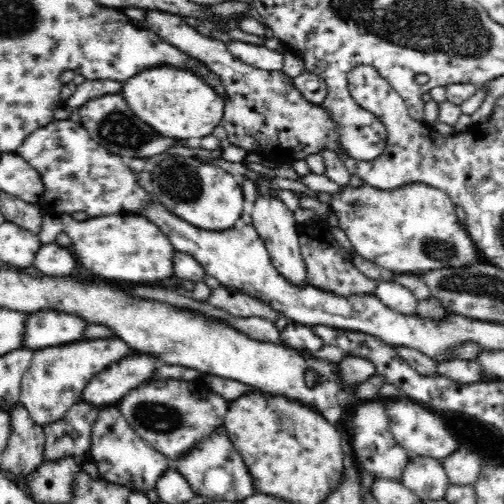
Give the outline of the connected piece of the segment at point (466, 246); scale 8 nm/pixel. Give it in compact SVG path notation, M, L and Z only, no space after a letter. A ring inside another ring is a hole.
M368 183L359 187L348 184L331 194L329 206L354 253L393 273L418 275L484 262L464 223L458 221L455 204L440 189L422 183L392 190L374 188Z

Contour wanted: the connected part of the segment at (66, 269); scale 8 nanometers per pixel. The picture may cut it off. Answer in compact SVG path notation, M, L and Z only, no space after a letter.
M55 242L42 244L34 256L34 266L44 275L71 276L76 274L77 259L70 248Z

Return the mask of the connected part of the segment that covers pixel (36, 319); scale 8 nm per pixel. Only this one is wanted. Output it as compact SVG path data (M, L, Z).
M44 309L33 312L30 318L26 318L22 341L28 349L38 350L87 340L84 338L84 330L88 325L88 321L80 316Z

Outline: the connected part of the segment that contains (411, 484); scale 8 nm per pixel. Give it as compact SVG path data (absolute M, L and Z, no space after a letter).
M410 455L401 483L422 501L444 500L450 480L441 460L427 456Z

